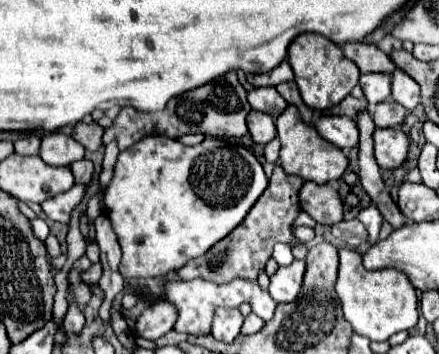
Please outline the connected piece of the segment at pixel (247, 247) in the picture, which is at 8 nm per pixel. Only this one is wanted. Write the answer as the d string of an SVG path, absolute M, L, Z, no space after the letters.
M277 163L265 193L257 199L257 205L253 205L253 209L249 211L249 217L245 217L245 221L241 221L241 225L237 225L237 229L233 229L233 233L229 233L225 239L221 239L205 255L187 261L177 271L179 279L189 281L189 279L201 277L201 279L215 281L215 283L225 283L225 281L231 281L233 277L257 279L257 275L265 269L265 263L271 257L273 245L277 241L283 241L283 243L289 243L289 245L299 243L293 237L291 227L293 227L293 221L295 221L295 217L299 213L297 193L301 189L301 185L303 185L301 177L287 175Z

